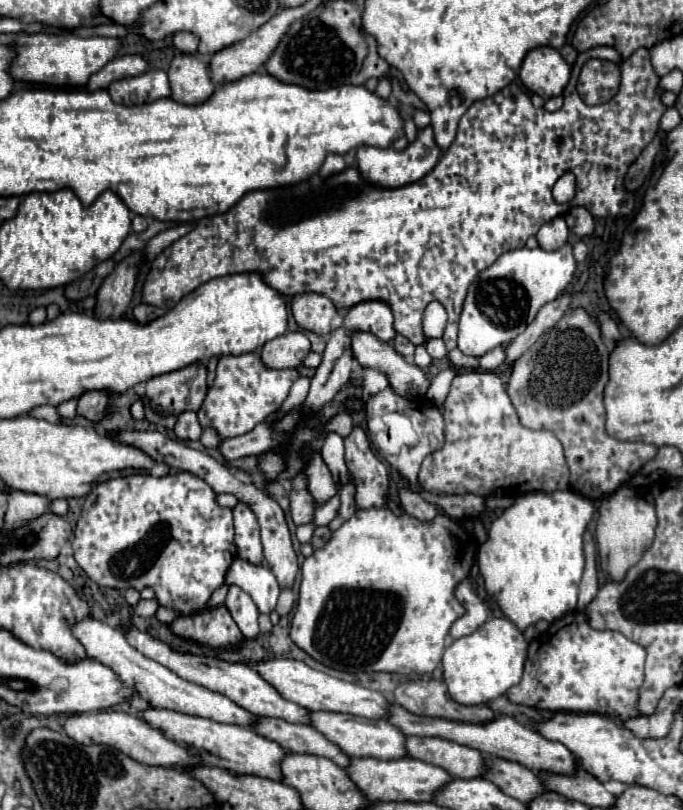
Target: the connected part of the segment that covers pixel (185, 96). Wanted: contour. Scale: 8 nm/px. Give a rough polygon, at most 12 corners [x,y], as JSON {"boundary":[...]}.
{"boundary":[[177,55],[167,77],[171,99],[197,105],[215,91],[207,61]]}

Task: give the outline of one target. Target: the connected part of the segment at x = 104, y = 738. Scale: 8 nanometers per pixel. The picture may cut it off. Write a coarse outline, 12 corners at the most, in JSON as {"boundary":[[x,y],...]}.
{"boundary":[[119,711],[63,717],[81,745],[109,745],[159,767],[197,759],[143,719]]}

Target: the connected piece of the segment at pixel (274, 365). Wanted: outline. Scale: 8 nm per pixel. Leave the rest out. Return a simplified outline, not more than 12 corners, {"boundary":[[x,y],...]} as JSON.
{"boundary":[[287,331],[261,349],[267,369],[295,369],[309,353],[301,331]]}

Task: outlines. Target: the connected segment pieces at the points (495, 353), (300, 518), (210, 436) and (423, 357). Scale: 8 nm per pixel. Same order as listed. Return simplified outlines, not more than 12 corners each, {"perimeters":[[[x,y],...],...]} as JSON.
{"perimeters":[[[503,347],[487,351],[479,361],[483,371],[495,371],[505,359]],[[305,475],[293,479],[289,499],[295,525],[313,519],[315,503]],[[213,427],[203,429],[201,443],[219,447],[223,439]],[[425,347],[415,349],[413,363],[421,369],[431,367],[431,357]]]}

